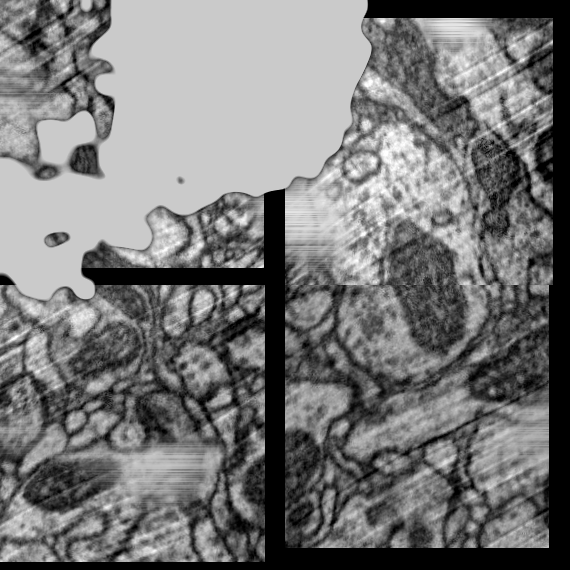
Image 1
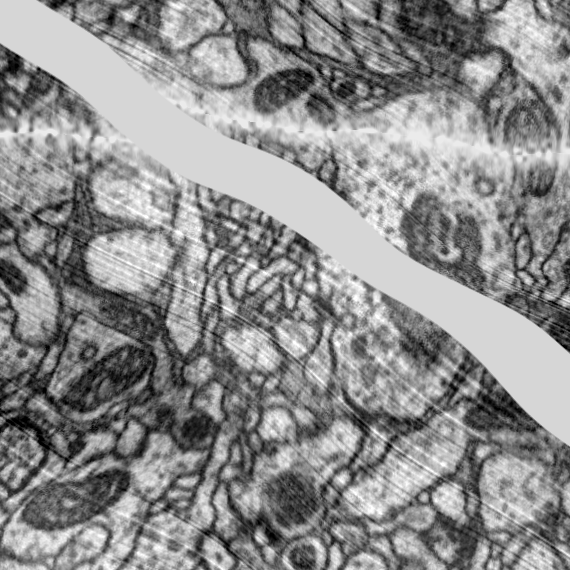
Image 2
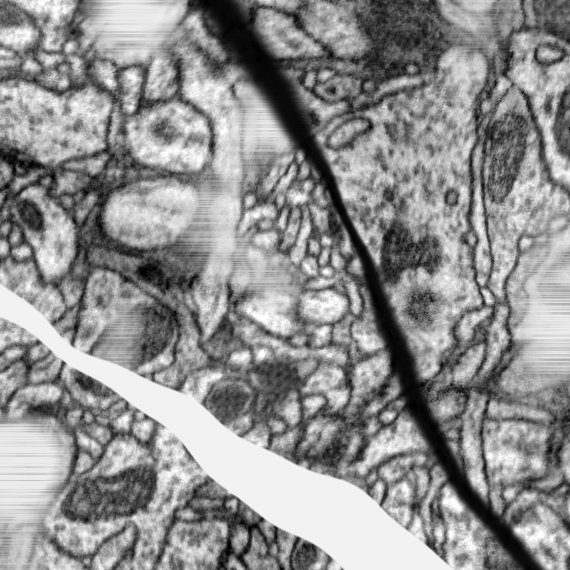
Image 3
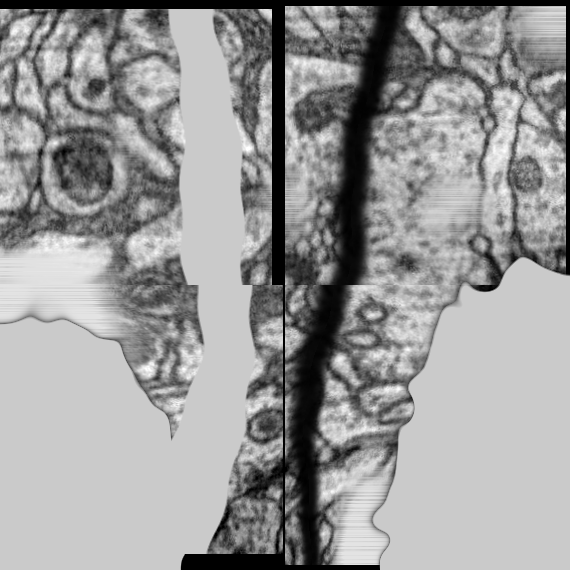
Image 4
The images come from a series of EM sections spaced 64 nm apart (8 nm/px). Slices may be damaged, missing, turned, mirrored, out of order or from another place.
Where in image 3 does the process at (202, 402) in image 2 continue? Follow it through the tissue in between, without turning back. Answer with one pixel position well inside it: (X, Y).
(241, 359)

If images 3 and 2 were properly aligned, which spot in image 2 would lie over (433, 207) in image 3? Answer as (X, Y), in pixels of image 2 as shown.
(464, 198)

